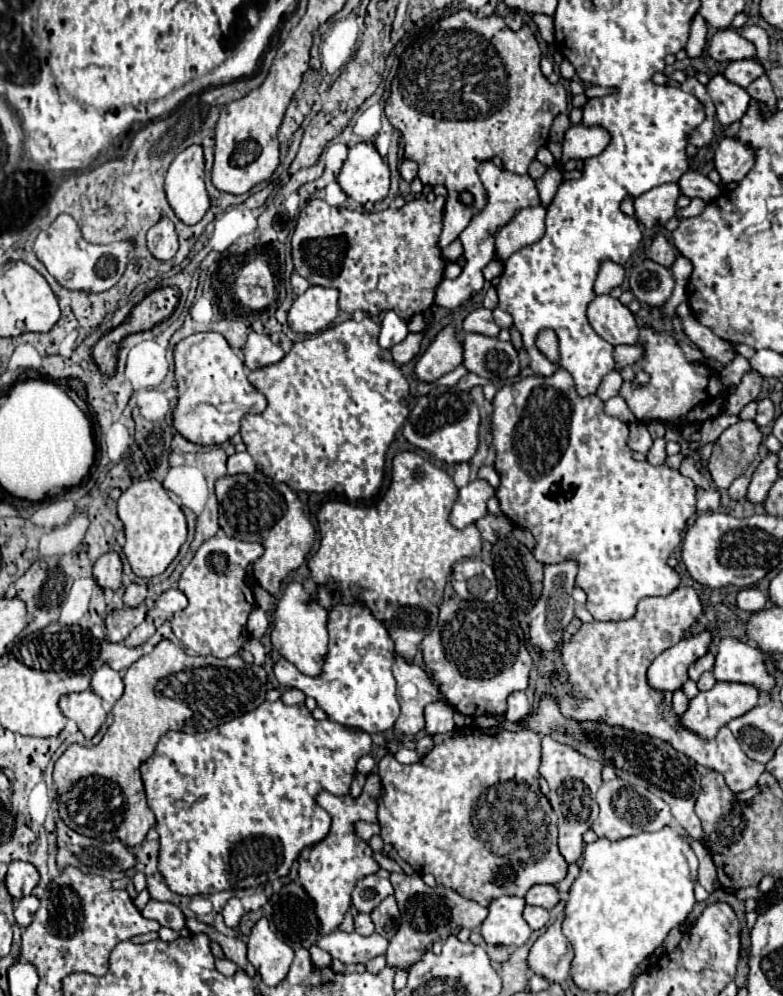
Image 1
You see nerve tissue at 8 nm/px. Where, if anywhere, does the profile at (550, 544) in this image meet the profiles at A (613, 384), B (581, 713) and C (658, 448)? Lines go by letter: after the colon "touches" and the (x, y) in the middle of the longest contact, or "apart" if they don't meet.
A: touches (599, 397)
B: touches (637, 605)
C: touches (654, 464)

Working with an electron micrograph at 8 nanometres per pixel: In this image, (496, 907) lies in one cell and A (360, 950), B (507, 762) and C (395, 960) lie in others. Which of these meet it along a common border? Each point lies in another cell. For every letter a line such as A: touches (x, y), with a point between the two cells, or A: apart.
A: apart
B: touches (505, 895)
C: touches (485, 918)

